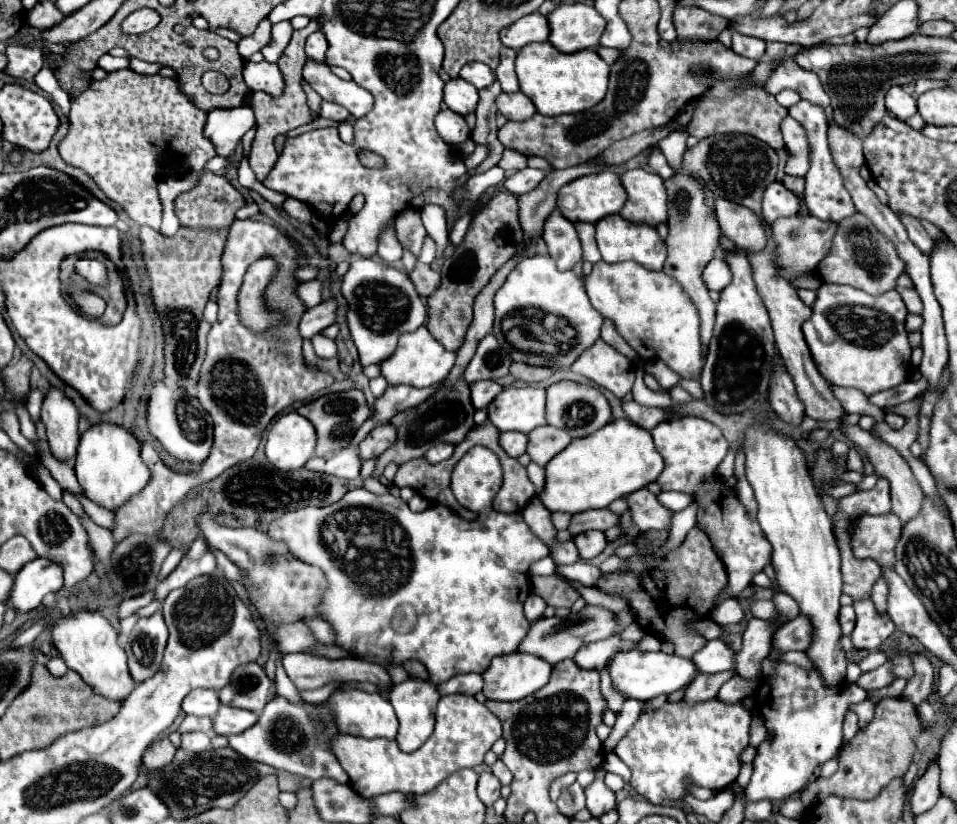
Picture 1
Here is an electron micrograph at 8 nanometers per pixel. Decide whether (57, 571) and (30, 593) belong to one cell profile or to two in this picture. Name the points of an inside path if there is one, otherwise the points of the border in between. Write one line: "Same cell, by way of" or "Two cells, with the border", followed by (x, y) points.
Same cell, by way of (38, 578)

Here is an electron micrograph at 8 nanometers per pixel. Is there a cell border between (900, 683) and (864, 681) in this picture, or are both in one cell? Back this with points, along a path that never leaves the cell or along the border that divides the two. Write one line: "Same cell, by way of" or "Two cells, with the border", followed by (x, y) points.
Two cells, with the border (868, 691), (889, 687), (897, 678)

